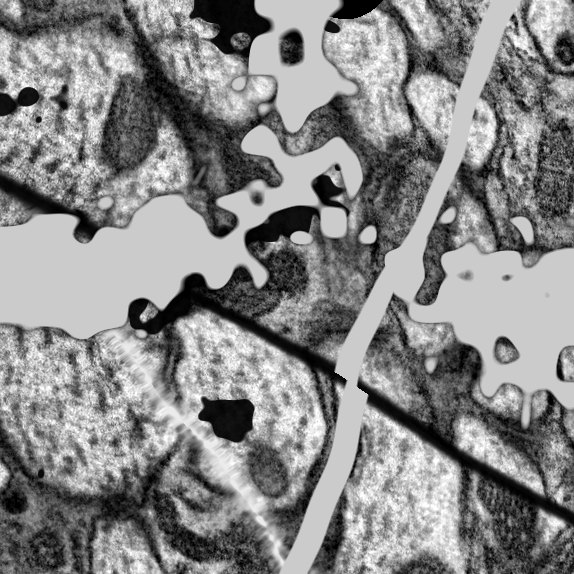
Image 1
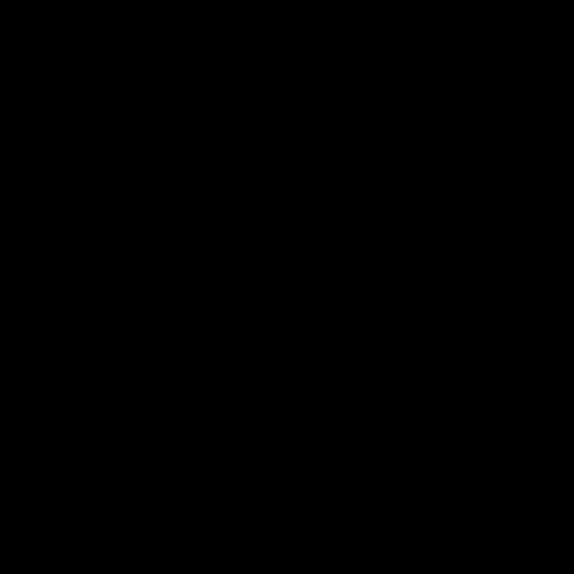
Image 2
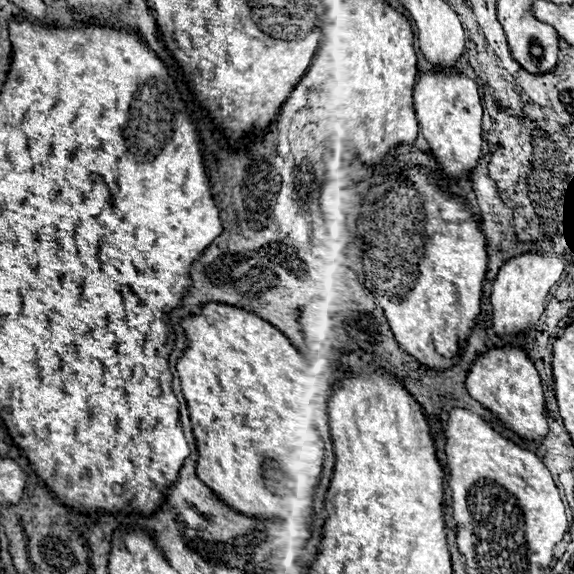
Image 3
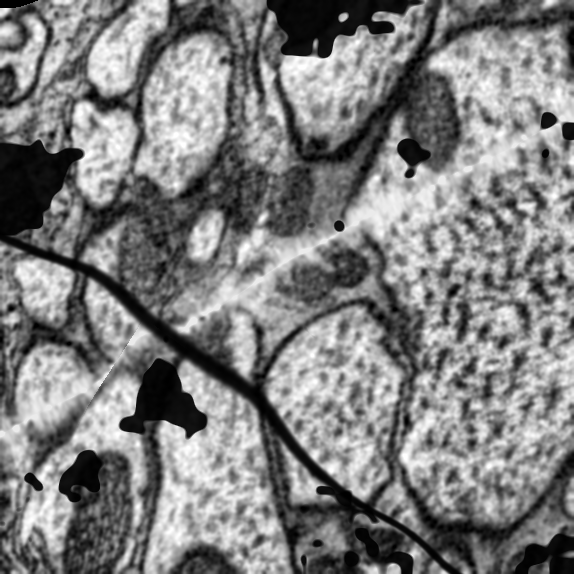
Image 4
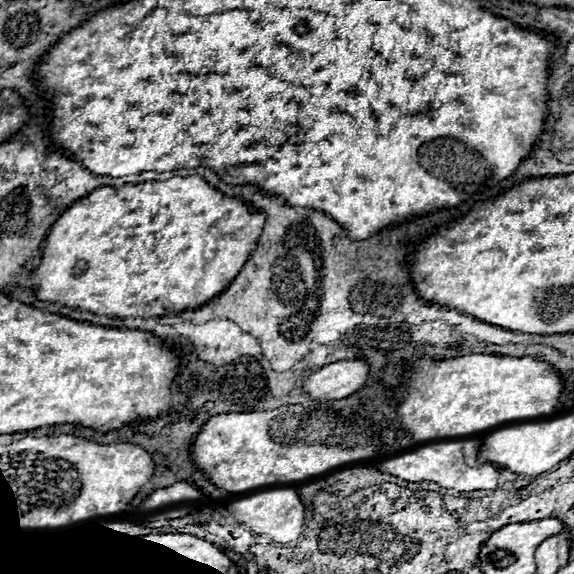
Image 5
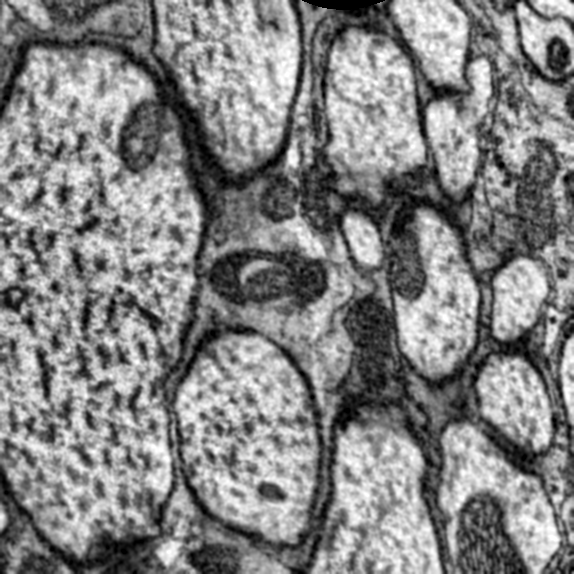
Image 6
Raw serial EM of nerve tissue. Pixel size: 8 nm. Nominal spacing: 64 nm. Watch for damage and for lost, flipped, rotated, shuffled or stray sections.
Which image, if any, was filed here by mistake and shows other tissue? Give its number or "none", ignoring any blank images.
none

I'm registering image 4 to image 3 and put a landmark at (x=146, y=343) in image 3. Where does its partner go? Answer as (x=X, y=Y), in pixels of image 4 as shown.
(x=440, y=347)

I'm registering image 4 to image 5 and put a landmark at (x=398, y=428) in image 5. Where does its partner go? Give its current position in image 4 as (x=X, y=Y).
(x=152, y=204)

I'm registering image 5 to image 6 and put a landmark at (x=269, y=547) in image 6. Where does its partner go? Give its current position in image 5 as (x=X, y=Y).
(x=23, y=263)

